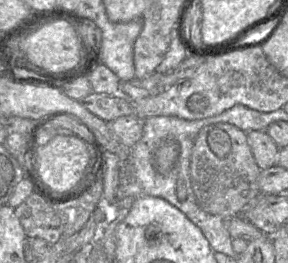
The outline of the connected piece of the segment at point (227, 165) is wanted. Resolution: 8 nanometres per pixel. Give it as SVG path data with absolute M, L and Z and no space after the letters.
M229 123L210 124L199 131L191 154L190 179L197 204L205 212L225 219L242 214L249 202L260 194L258 187L260 172L261 169L248 144L246 132Z

